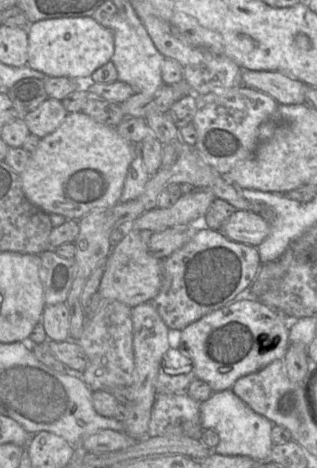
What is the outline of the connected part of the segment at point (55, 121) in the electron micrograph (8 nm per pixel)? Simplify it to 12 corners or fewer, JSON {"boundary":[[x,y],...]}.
{"boundary":[[48,98],[23,115],[31,134],[54,132],[69,113]]}

